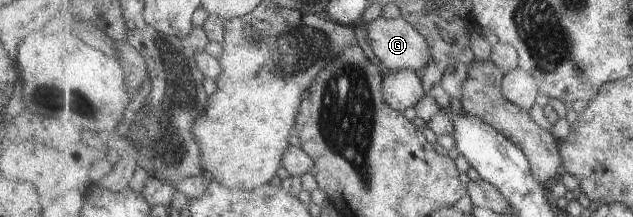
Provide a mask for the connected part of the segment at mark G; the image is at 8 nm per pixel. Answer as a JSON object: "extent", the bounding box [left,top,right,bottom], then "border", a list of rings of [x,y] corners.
{"extent":[366,16,433,72],"border":[[[401,16],[397,19],[378,17],[376,20],[366,24],[367,39],[373,53],[389,71],[399,72],[399,70],[415,70],[426,68],[433,63],[433,50],[429,42],[413,28],[405,18]]]}

